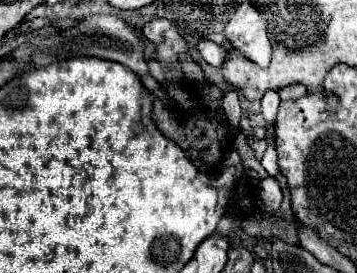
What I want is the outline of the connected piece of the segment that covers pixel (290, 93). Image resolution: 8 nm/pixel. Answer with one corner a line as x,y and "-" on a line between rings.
294,83
294,85
288,85
284,89
278,89
278,95
280,99
298,99
306,93
306,87
300,85
300,83

